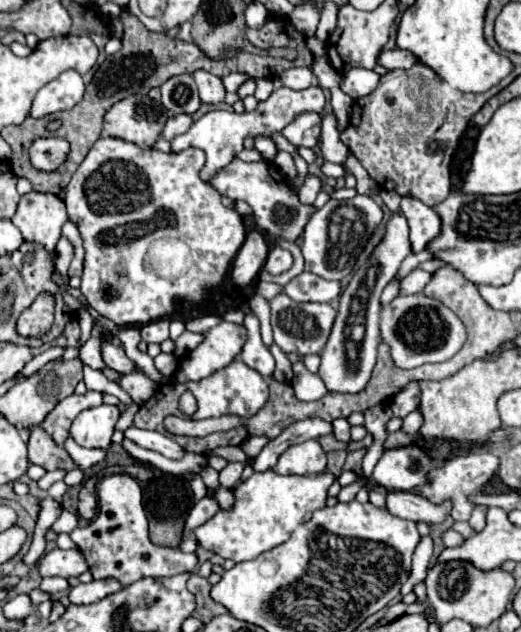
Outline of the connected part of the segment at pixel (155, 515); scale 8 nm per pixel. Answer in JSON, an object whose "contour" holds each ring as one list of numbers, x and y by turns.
{"contour":[[154,470,154,478,148,480,146,484,142,482,144,488,144,506,146,506,146,516,150,522,150,540,156,546,168,546,168,548,178,548,184,536,184,522,194,506,194,492,190,484,182,476,172,476,164,474,160,470]]}

